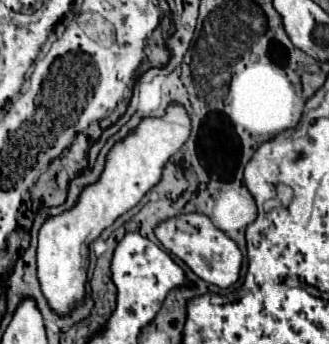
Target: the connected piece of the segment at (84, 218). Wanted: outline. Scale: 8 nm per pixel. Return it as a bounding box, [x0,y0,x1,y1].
[37,103,191,315]

